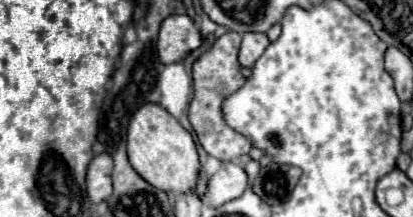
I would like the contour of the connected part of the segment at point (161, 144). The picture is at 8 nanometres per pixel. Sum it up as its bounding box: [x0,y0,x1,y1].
[127,103,201,197]

